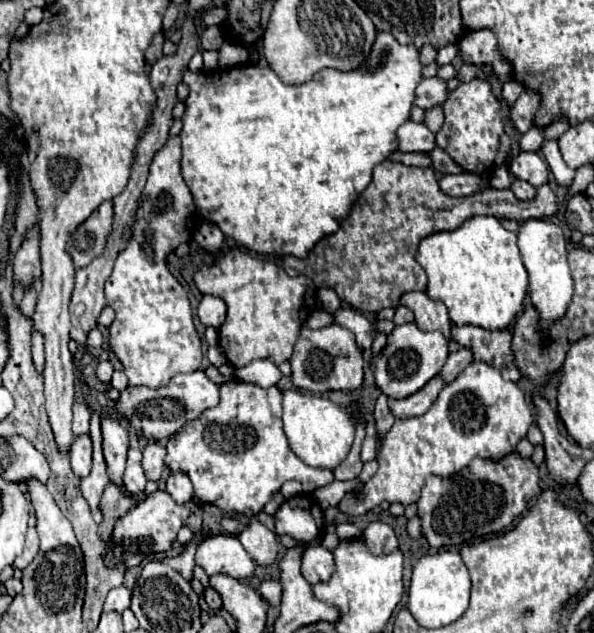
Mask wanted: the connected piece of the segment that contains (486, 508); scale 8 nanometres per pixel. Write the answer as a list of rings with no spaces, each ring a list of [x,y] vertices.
[[[517,450],[499,460],[475,458],[467,468],[451,478],[427,478],[417,502],[423,534],[433,548],[441,548],[459,546],[473,538],[501,532],[511,526],[513,520],[527,508],[529,500],[539,494],[539,468],[531,458],[519,456]]]

